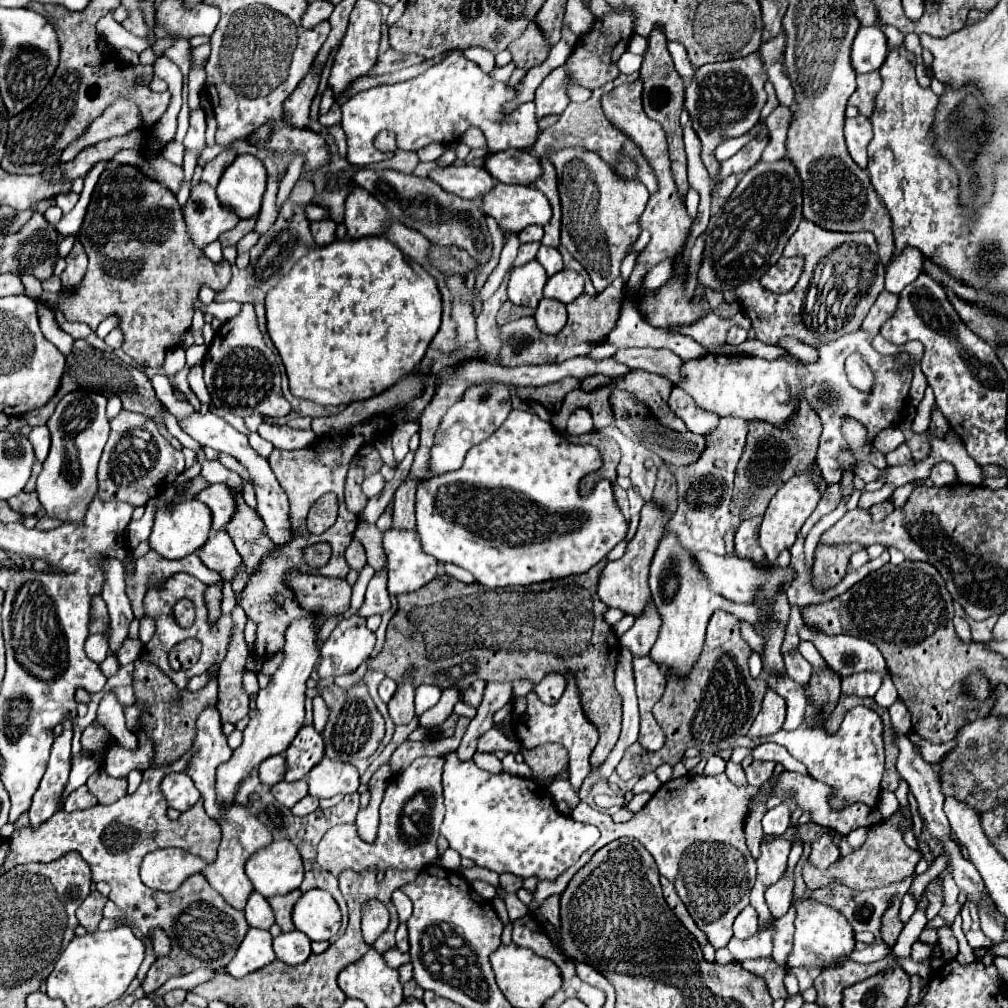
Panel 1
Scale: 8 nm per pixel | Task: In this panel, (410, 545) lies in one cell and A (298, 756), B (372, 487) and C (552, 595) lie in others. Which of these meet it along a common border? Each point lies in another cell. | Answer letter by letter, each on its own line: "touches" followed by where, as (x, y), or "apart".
A: apart
B: apart
C: touches (418, 588)

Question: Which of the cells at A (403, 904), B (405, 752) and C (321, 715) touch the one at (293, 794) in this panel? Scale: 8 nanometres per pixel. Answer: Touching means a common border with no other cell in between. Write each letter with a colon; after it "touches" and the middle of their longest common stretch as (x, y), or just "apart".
A: apart
B: apart
C: apart

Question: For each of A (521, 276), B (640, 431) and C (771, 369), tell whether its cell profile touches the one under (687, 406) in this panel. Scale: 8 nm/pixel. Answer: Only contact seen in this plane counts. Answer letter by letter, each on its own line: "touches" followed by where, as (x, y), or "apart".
A: apart
B: touches (696, 433)
C: touches (698, 403)

